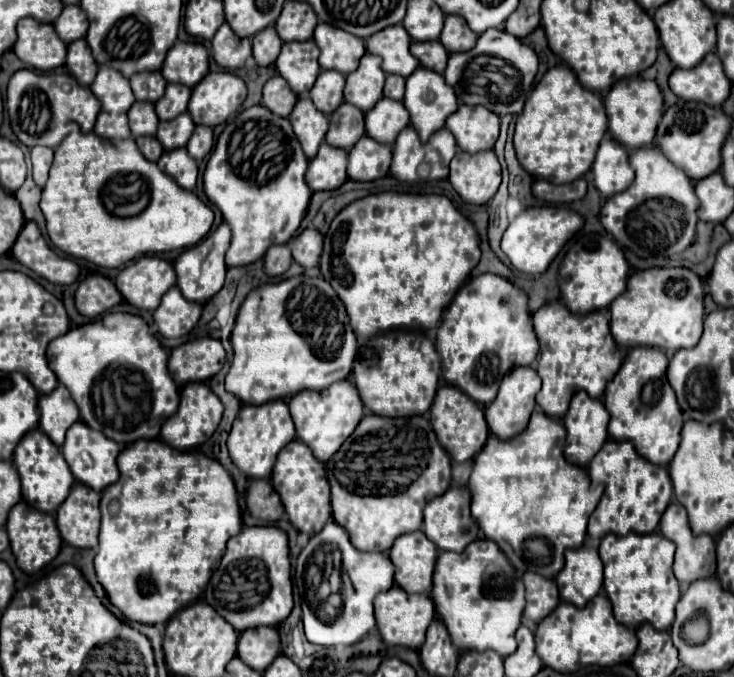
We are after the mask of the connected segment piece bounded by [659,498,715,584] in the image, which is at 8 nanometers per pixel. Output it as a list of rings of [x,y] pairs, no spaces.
[[[673,498],[671,504],[667,506],[667,510],[663,512],[659,530],[665,538],[673,540],[677,544],[677,552],[675,552],[675,564],[673,564],[673,572],[677,576],[677,580],[681,584],[691,584],[699,578],[711,578],[715,576],[715,540],[709,534],[693,534],[691,526],[689,526],[689,518],[687,518],[687,510]]]

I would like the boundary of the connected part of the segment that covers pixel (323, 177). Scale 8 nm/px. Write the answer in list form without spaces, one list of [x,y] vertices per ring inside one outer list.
[[[327,142],[319,146],[319,152],[309,160],[309,170],[305,174],[307,186],[311,190],[335,190],[347,180],[347,152],[335,148]]]

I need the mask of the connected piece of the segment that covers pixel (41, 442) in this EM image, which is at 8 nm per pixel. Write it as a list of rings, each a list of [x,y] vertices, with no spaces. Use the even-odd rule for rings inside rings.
[[[33,428],[21,438],[19,446],[15,448],[13,464],[21,476],[23,498],[27,502],[31,502],[31,506],[35,506],[37,510],[43,510],[47,514],[55,514],[55,510],[67,498],[67,494],[73,486],[73,474],[61,454],[61,448],[55,446],[51,442],[51,438],[47,438],[47,434],[43,434],[43,430]]]

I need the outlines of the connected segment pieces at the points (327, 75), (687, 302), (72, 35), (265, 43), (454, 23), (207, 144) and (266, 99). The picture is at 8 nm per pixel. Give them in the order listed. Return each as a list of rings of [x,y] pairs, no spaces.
[[[321,70],[317,82],[309,92],[309,98],[325,116],[331,116],[331,112],[343,102],[343,88],[345,88],[345,76],[341,72]]]
[[[663,266],[637,270],[627,284],[627,290],[615,298],[609,306],[611,312],[611,334],[621,346],[655,346],[665,348],[665,352],[675,352],[679,348],[691,348],[699,342],[703,332],[703,280],[685,266]]]
[[[65,6],[61,16],[55,20],[55,30],[59,34],[59,38],[63,38],[65,44],[85,38],[87,34],[87,16],[83,14],[83,10],[79,6]]]
[[[273,26],[255,34],[255,38],[251,38],[251,42],[253,42],[253,58],[259,66],[271,66],[283,46],[283,42]]]
[[[449,14],[445,16],[445,26],[439,40],[449,52],[467,52],[471,50],[471,46],[475,46],[477,34],[467,26],[467,22],[461,16]]]
[[[195,126],[195,132],[191,140],[187,142],[187,152],[195,158],[201,160],[205,158],[213,148],[213,128],[209,126]]]
[[[273,76],[263,86],[263,106],[267,106],[273,114],[287,118],[297,102],[297,94],[287,86],[285,78]]]

